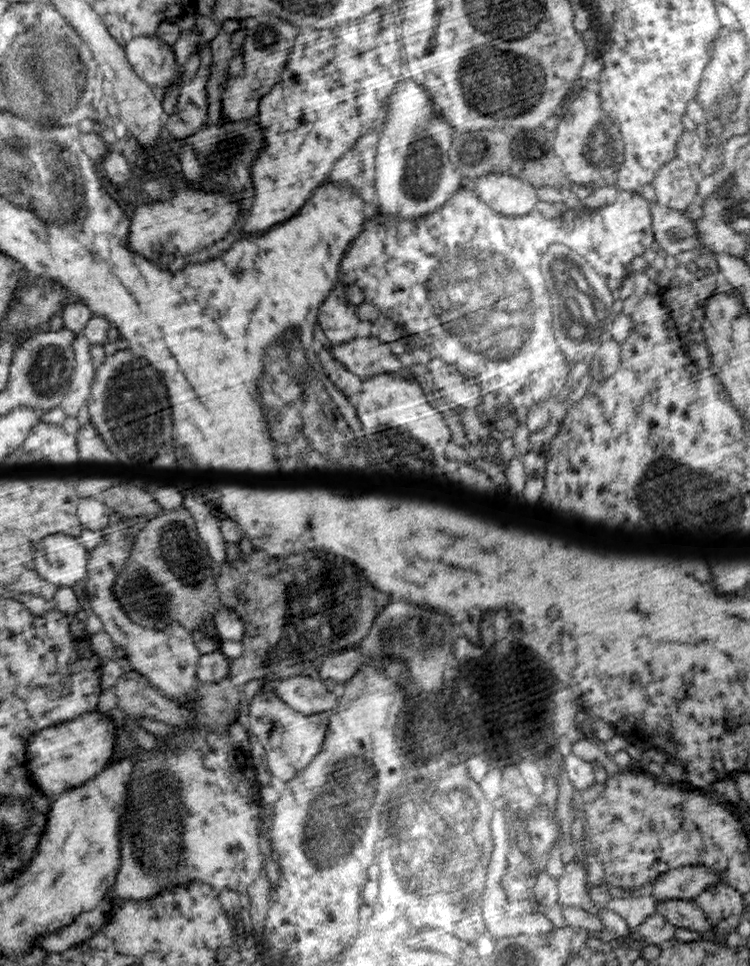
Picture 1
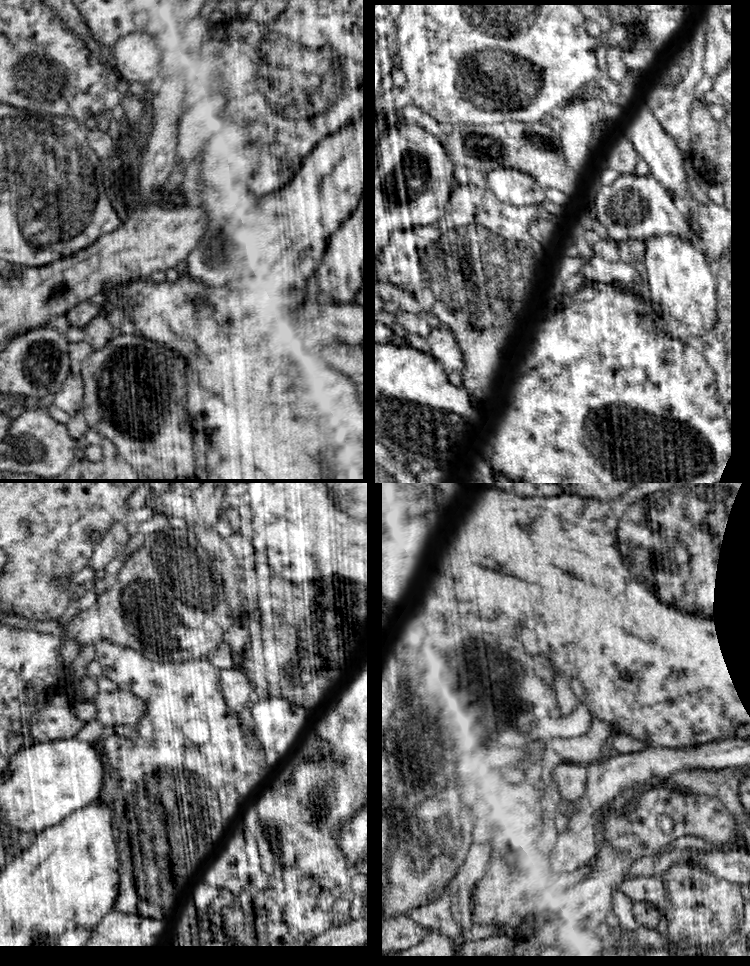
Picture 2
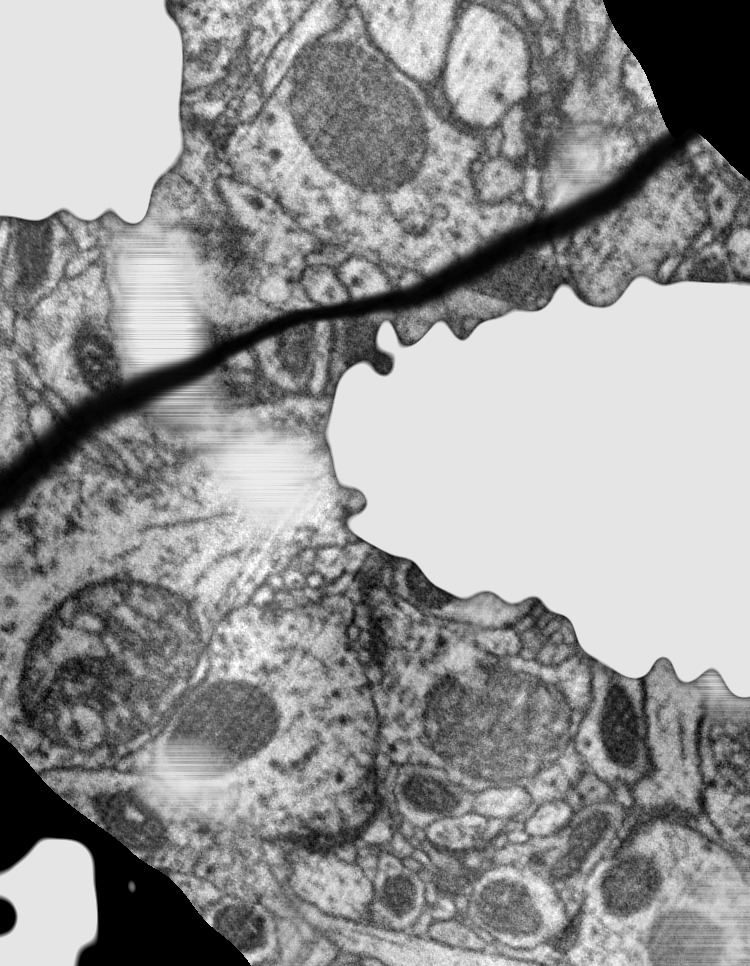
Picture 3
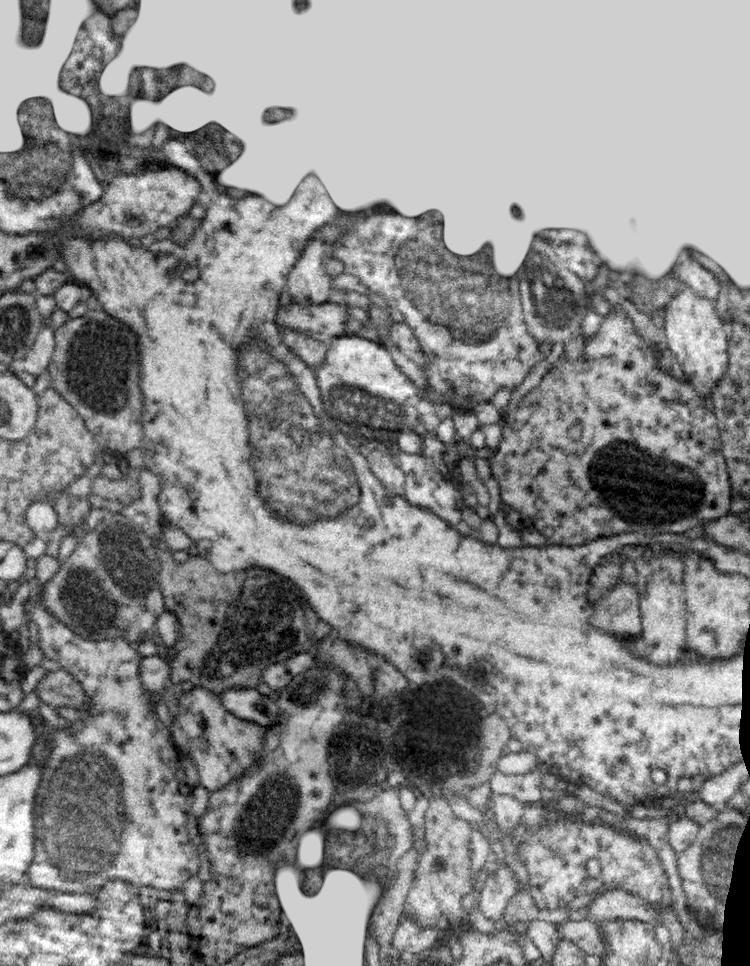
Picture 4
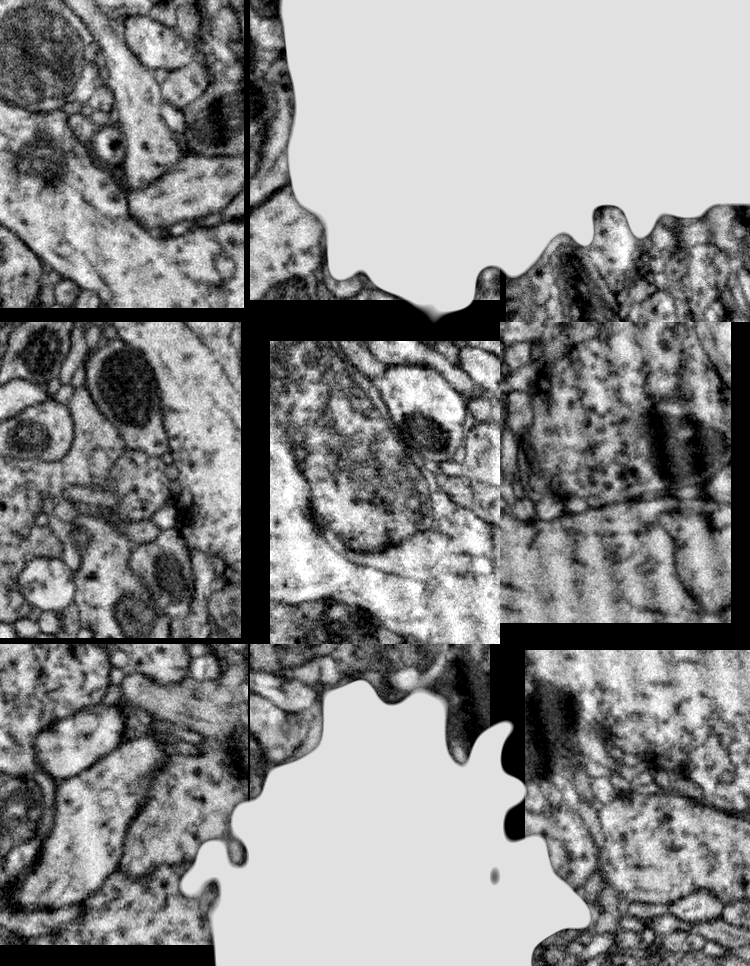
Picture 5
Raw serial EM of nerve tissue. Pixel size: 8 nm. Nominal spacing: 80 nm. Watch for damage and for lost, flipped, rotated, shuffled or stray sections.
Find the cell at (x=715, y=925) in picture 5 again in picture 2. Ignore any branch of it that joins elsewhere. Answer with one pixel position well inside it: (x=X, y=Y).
(x=653, y=891)

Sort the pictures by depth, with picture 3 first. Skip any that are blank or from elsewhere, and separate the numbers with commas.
3, 2, 4, 1, 5

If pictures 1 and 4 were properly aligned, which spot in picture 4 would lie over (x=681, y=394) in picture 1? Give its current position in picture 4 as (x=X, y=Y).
(x=644, y=393)

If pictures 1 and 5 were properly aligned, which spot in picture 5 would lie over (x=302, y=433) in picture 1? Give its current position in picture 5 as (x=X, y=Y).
(x=323, y=422)

